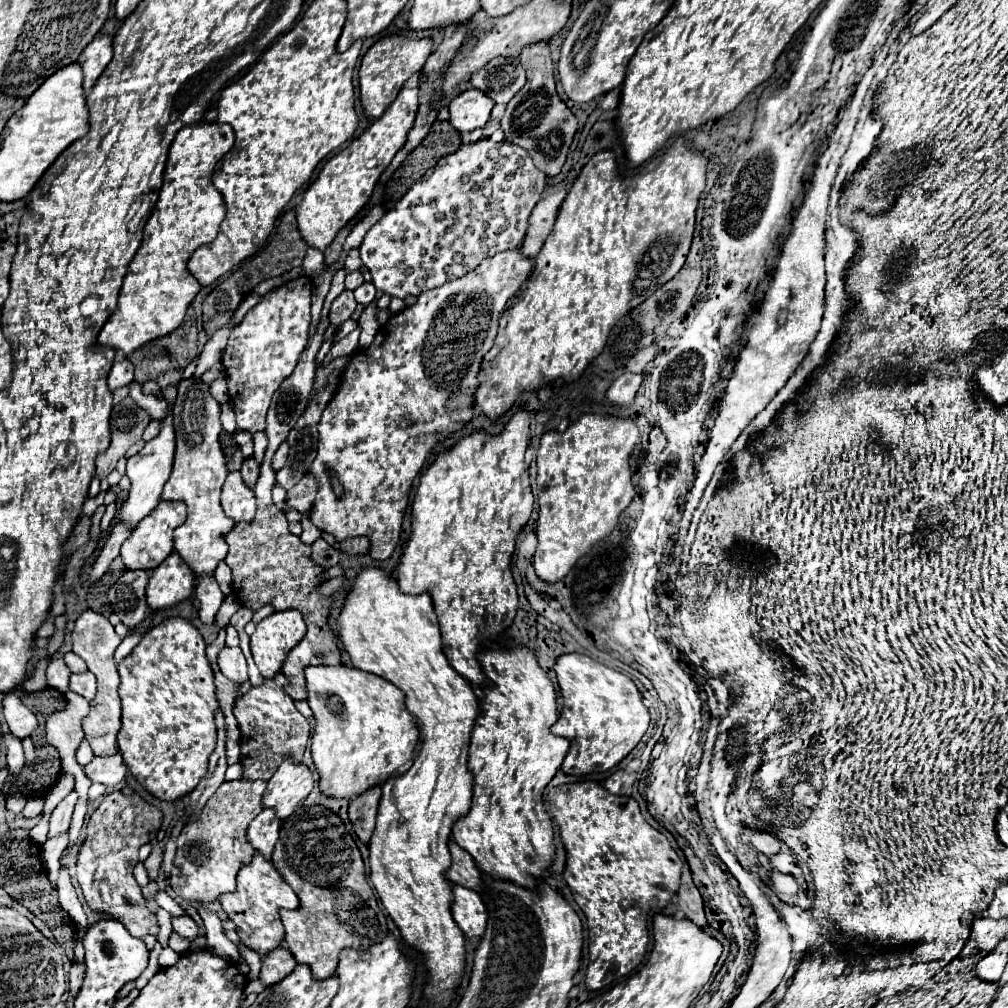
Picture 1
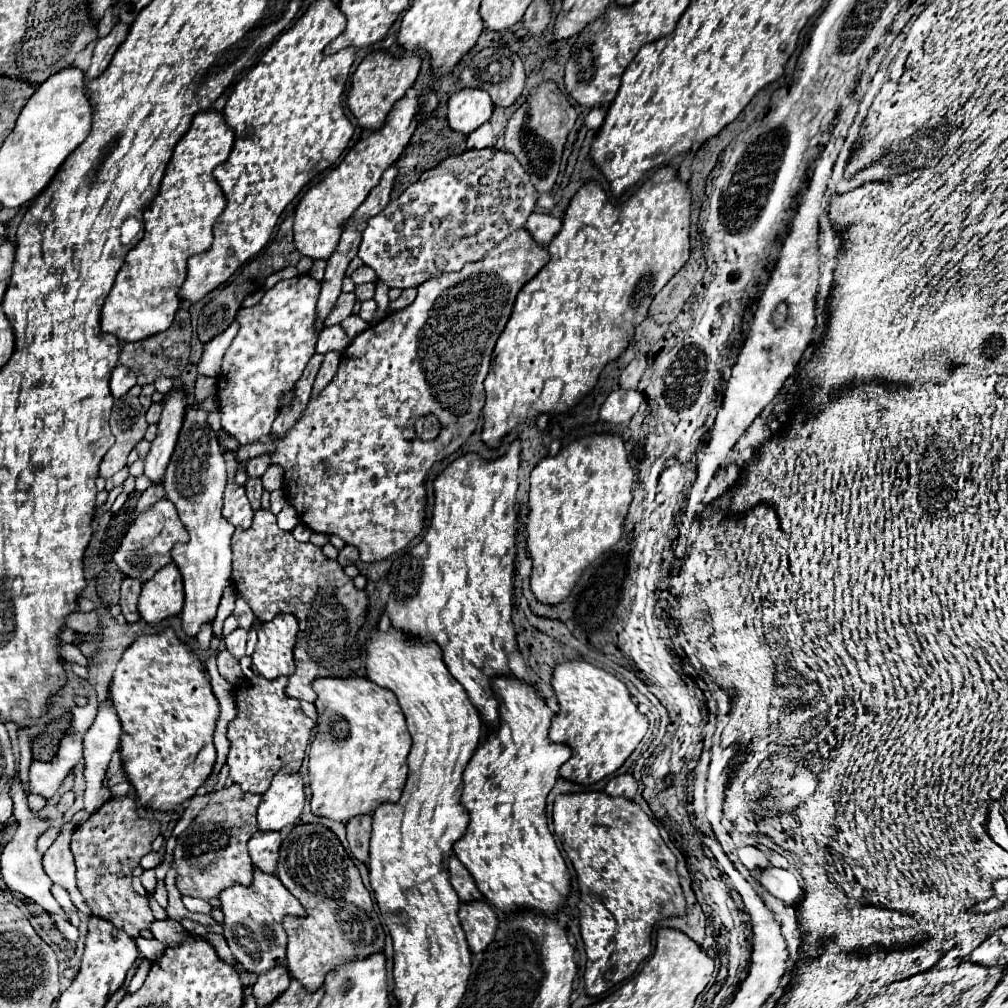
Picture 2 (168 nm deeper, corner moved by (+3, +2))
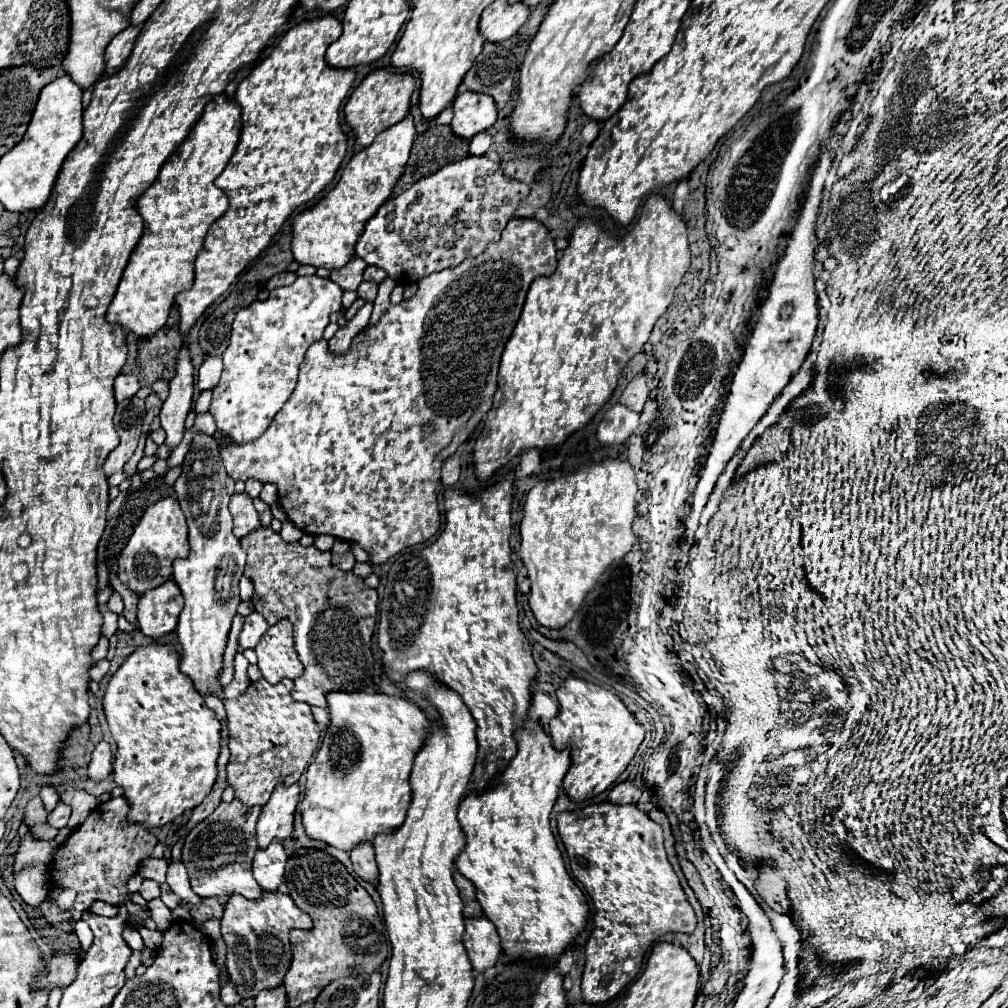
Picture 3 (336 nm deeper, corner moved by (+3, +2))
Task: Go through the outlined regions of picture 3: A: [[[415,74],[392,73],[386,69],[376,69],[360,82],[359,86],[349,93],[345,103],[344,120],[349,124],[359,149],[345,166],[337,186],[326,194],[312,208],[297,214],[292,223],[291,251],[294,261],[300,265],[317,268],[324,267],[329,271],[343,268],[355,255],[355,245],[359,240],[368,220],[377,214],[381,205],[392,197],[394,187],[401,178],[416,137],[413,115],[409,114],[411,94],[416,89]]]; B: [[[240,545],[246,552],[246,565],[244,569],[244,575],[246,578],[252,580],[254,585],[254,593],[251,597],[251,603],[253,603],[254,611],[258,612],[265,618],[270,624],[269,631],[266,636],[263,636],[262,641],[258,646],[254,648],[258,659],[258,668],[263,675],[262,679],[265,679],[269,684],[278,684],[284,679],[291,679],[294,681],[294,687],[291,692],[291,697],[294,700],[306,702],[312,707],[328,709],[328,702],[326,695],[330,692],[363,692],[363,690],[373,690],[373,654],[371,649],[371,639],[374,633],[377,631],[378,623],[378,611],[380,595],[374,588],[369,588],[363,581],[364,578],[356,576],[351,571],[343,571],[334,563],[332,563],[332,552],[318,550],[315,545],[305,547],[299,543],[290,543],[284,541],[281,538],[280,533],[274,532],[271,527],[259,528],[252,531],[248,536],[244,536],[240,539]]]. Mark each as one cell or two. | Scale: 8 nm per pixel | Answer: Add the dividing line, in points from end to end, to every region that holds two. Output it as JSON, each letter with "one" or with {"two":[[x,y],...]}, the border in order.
{"A":{"two":[[408,115],[381,131],[370,144],[359,148]]},"B":{"two":[[270,626],[283,618],[292,626],[294,647],[303,669],[303,672],[294,681]]}}

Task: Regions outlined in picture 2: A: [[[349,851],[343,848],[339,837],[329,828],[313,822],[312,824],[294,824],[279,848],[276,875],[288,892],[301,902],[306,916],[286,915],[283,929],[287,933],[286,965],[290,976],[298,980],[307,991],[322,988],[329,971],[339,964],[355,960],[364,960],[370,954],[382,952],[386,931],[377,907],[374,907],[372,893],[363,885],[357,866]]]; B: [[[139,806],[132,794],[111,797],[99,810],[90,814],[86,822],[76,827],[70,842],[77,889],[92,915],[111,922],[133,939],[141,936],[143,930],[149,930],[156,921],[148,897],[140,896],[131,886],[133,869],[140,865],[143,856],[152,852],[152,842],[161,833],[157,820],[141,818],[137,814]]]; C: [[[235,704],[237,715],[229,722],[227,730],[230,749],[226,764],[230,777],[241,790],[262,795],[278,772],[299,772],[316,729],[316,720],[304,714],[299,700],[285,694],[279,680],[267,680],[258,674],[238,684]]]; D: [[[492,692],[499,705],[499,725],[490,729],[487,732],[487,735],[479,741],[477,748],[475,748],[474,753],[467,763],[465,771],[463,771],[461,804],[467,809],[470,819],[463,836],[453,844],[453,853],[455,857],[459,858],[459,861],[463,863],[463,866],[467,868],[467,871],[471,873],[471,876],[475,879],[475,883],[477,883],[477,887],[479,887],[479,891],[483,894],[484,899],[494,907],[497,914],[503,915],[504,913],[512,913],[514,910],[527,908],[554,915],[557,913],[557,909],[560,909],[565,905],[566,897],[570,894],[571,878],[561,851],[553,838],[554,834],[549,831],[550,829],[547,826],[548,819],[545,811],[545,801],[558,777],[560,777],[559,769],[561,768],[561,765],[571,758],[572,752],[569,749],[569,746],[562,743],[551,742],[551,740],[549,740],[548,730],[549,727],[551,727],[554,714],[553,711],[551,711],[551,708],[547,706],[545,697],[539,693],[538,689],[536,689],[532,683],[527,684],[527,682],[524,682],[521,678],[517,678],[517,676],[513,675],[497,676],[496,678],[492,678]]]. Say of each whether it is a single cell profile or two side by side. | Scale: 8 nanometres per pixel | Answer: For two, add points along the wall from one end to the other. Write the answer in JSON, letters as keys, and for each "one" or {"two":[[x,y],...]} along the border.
{"A":"one","B":"one","C":"one","D":"one"}

